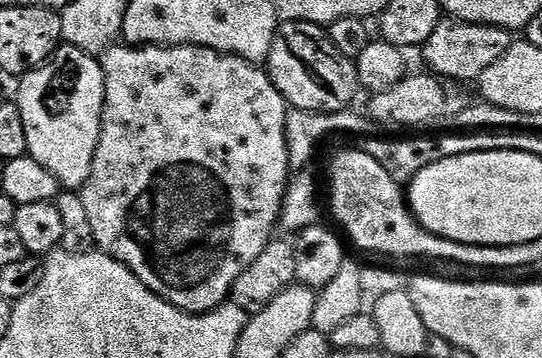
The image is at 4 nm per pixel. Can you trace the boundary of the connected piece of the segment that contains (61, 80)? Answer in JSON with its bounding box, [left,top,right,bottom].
[16,45,106,192]

